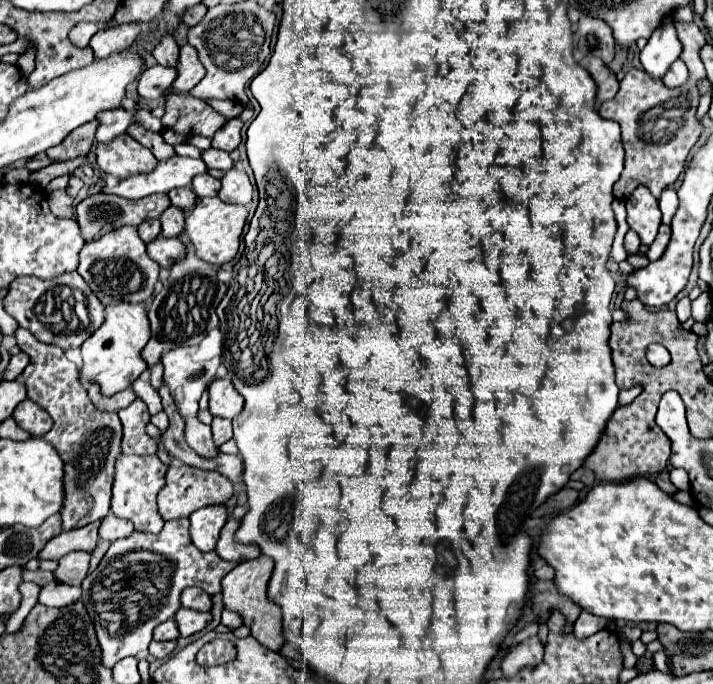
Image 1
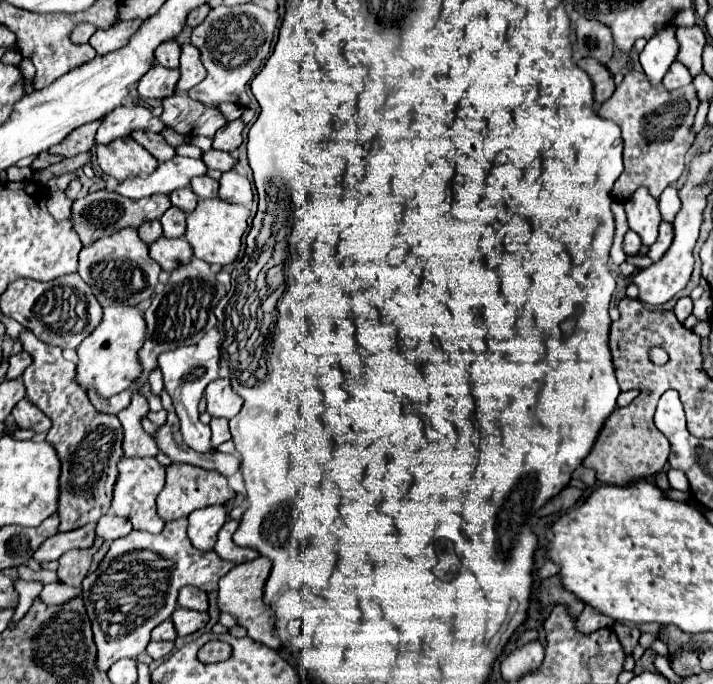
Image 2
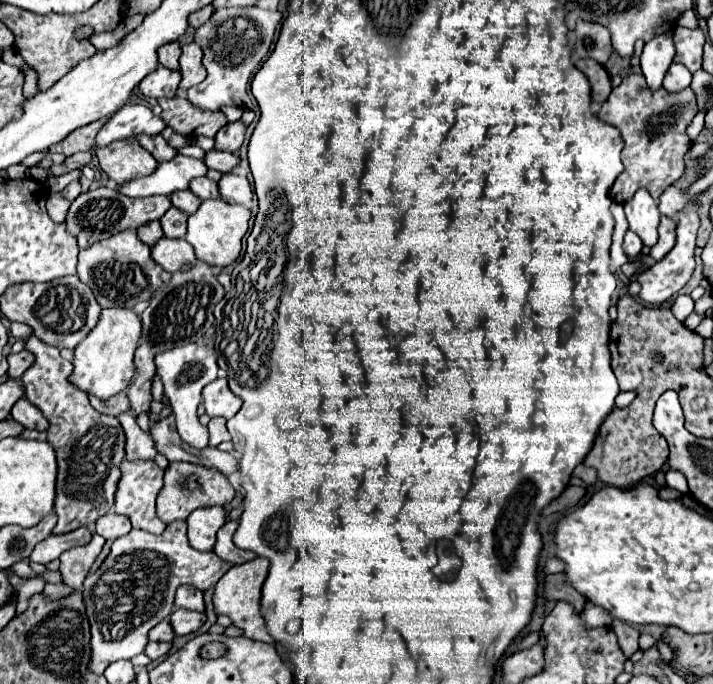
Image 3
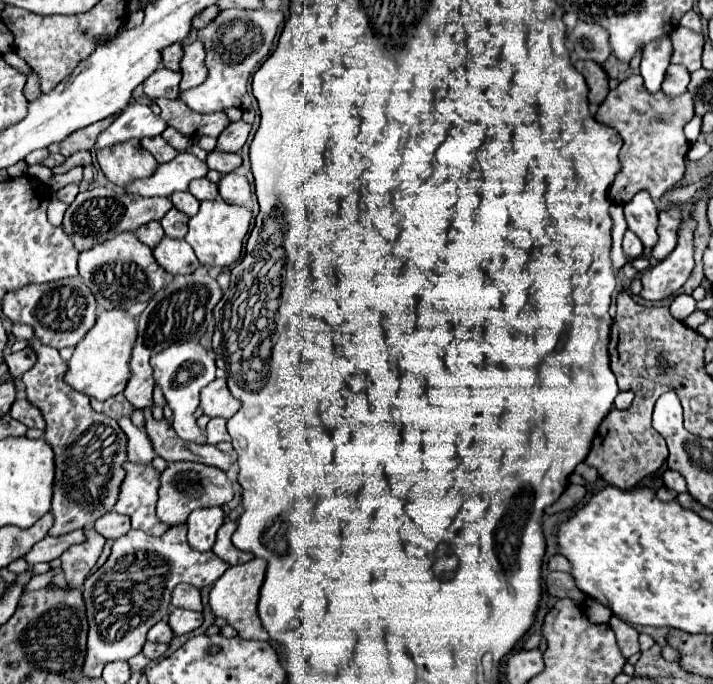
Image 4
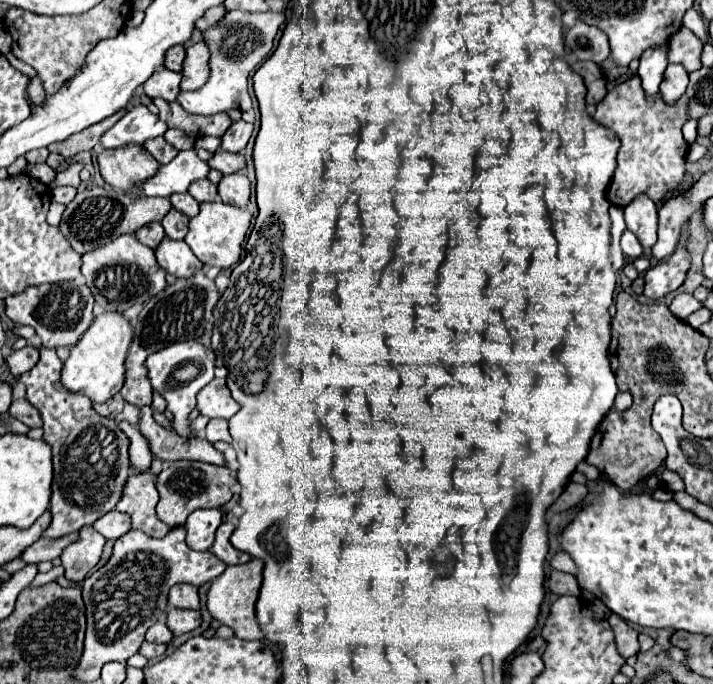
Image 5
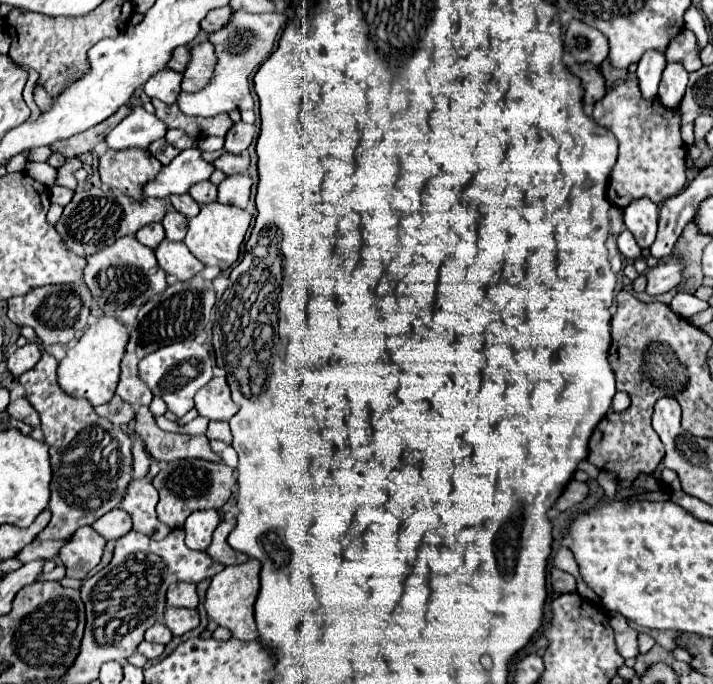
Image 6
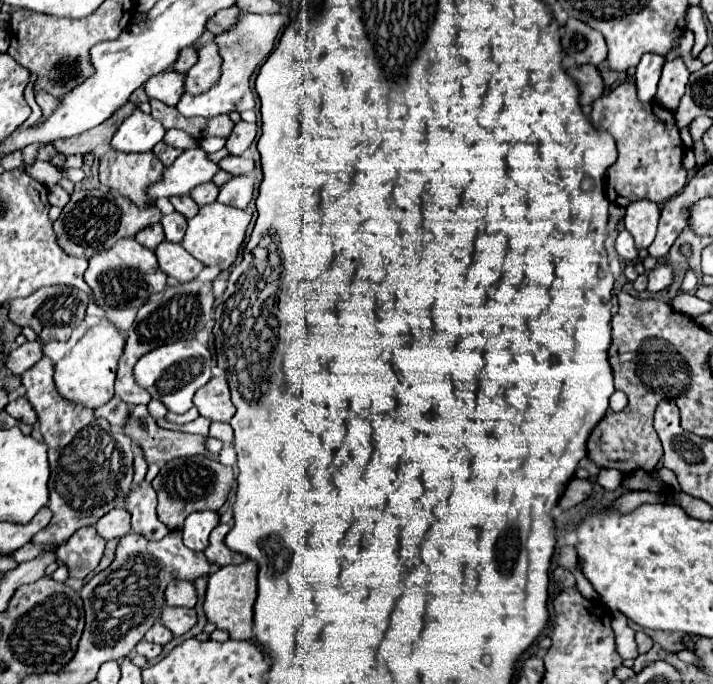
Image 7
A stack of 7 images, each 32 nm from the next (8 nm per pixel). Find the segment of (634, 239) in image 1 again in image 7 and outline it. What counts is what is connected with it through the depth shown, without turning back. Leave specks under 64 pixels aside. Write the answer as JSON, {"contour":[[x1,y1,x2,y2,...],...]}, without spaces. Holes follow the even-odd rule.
{"contour":[[620,230,618,238,616,238,616,254,622,260,636,260,638,258,638,250,634,248,634,240,630,236,628,230]]}

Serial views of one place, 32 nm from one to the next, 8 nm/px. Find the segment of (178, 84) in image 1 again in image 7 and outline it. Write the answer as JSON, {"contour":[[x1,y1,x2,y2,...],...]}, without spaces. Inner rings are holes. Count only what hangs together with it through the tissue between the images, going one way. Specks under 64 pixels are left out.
{"contour":[[206,44,198,48,198,62,188,70,184,90,188,94,206,92,220,78,220,52,216,44]]}

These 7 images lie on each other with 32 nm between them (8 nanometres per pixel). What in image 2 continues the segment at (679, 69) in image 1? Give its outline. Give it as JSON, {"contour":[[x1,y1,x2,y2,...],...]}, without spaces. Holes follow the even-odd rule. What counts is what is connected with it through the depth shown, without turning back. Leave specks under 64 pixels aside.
{"contour":[[674,62,672,66,670,66,670,70,666,72,666,76,664,76,664,88,668,88,668,90,676,90,676,88,680,88,680,86,684,86,684,84,690,84,692,82,692,74,688,72,688,68,684,66,684,64,680,64,680,62]]}

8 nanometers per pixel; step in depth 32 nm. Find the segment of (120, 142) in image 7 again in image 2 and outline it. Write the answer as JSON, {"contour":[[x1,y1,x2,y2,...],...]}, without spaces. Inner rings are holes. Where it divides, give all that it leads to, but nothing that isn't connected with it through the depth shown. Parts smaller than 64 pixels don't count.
{"contour":[[122,106,116,108,116,112,110,112,102,126,98,128,96,134,96,144,108,144,116,138,130,136,134,130,144,130,144,132,162,132,164,122,156,118,150,108,146,106]]}

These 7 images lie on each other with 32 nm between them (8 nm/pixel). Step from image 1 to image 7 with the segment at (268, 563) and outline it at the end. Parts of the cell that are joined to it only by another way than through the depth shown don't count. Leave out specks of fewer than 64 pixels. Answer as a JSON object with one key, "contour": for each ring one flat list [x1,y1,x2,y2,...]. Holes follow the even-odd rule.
{"contour":[[246,560,238,566,222,566,220,570,208,576,208,588,206,588,206,600,204,600,206,618,218,630,228,632,232,640,252,638,252,608,256,600,256,572,258,572,258,566,252,560]]}

